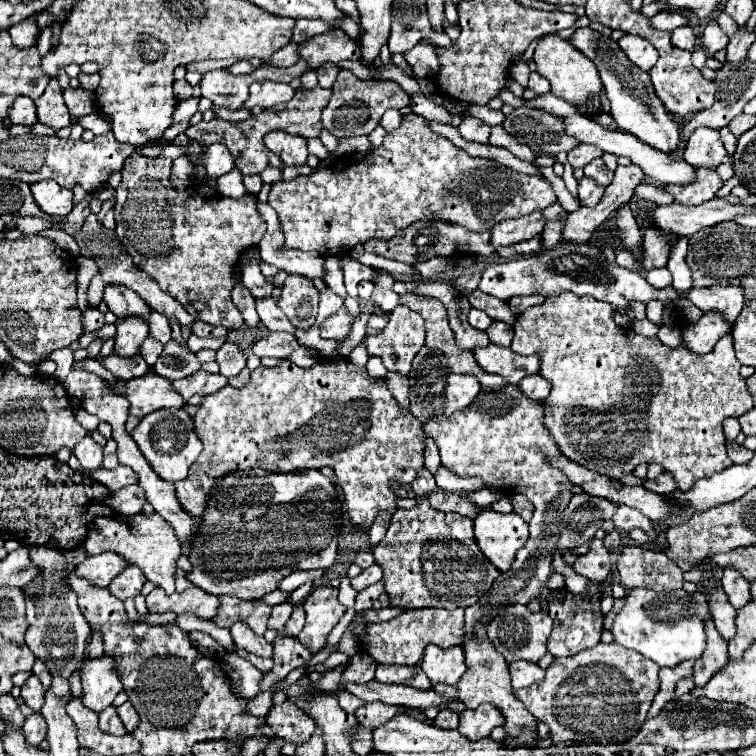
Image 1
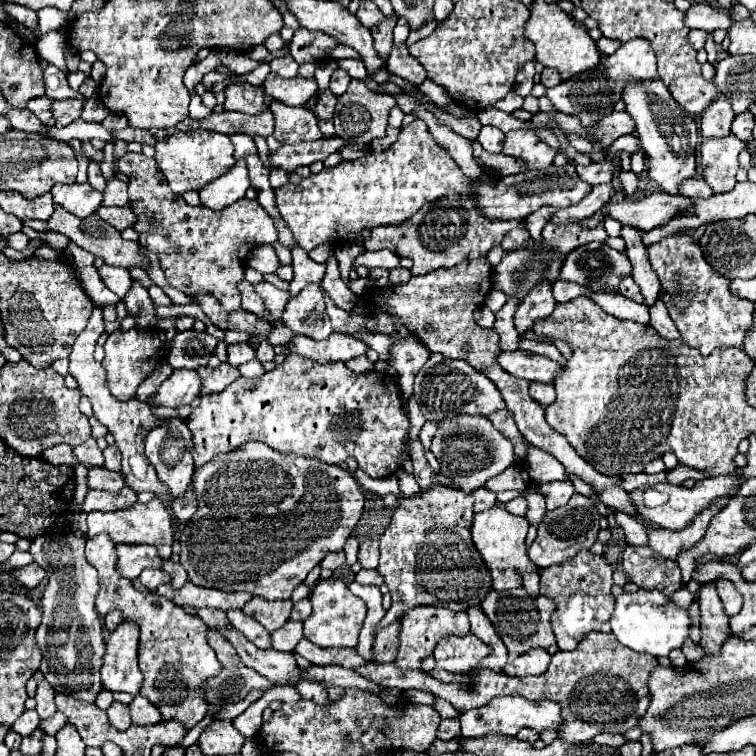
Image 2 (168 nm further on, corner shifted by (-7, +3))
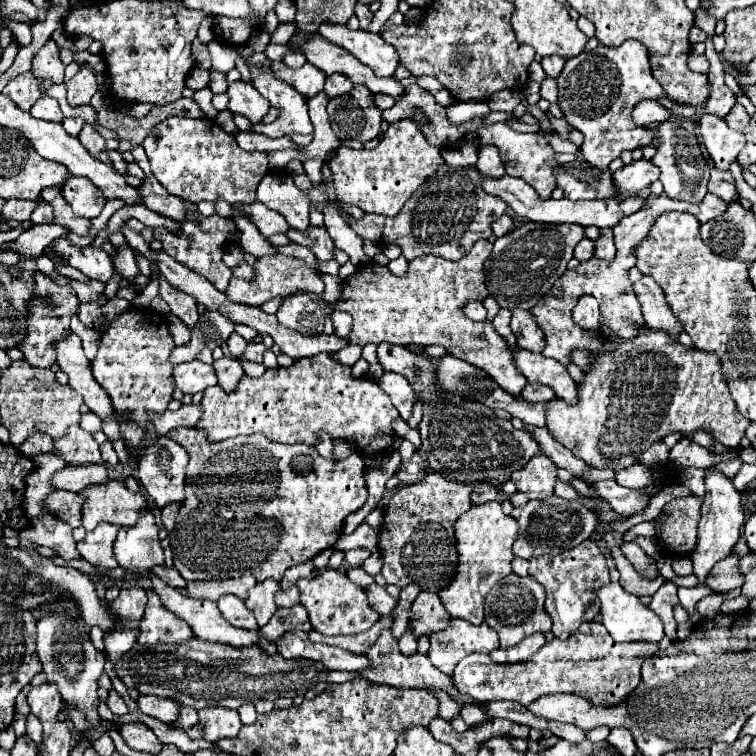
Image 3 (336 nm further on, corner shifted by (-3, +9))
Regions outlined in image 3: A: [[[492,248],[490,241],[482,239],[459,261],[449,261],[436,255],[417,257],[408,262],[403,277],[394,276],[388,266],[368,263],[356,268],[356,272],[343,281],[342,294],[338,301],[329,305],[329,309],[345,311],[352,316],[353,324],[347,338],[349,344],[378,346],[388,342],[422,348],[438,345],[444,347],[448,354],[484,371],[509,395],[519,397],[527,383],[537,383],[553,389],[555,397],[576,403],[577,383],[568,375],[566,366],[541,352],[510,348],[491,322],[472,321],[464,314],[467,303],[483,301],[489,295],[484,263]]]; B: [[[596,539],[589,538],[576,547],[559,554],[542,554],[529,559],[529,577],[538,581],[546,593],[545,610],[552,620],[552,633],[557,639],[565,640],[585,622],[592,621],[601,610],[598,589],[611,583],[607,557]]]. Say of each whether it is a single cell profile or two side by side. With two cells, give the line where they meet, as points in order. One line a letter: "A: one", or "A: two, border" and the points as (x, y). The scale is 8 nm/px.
A: two, border (512, 349), (513, 366), (527, 382)
B: one

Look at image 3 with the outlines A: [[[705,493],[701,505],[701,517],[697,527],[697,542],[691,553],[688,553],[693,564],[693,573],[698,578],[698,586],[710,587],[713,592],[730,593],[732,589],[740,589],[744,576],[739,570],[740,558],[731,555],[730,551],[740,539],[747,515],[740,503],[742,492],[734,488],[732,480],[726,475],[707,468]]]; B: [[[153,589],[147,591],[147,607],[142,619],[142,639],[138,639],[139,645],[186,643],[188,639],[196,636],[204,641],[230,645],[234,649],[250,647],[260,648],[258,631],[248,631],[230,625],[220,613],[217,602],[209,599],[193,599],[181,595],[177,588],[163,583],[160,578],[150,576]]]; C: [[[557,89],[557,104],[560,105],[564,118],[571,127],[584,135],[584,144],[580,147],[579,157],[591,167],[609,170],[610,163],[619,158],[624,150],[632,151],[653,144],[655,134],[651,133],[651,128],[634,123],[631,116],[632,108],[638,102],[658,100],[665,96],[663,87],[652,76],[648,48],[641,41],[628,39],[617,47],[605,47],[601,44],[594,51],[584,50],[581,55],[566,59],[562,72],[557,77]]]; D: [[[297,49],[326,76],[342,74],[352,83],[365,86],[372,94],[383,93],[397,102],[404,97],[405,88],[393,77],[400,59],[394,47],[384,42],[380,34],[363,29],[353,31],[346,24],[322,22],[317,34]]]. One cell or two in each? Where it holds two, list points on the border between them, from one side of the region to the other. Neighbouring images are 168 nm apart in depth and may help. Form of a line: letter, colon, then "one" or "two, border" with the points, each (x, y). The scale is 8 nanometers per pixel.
A: two, border (730, 555), (722, 558), (709, 571), (706, 578), (707, 586)
B: two, border (153, 589), (160, 601), (191, 628), (193, 635)
C: one
D: two, border (317, 34), (351, 52), (377, 76), (392, 77)

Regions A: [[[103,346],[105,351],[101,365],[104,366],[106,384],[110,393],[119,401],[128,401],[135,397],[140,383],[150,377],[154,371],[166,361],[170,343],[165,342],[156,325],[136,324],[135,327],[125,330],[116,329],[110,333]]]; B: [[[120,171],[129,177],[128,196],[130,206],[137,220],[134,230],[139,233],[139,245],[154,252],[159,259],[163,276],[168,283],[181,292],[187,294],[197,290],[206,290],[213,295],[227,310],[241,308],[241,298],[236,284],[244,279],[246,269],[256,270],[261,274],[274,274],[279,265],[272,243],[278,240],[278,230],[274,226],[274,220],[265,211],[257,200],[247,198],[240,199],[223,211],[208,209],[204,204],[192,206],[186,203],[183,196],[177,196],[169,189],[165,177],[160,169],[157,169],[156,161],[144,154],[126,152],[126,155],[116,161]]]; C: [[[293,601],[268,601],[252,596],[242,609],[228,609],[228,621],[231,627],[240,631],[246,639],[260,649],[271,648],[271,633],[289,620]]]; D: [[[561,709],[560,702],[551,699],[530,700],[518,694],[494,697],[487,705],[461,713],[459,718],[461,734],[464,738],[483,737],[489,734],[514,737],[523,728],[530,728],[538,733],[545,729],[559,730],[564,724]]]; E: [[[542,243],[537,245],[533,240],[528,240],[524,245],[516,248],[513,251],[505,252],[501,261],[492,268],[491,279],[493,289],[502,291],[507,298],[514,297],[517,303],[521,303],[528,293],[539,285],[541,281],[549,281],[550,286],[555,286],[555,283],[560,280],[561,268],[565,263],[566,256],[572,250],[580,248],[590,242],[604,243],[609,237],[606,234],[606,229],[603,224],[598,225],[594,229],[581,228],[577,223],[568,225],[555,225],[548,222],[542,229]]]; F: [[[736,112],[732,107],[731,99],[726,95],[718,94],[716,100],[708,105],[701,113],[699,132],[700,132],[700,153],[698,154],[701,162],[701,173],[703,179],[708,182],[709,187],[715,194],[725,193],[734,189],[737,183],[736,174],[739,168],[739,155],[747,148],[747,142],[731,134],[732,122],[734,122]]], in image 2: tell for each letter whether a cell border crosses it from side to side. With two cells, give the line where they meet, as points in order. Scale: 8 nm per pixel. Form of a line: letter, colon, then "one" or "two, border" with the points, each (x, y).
A: one
B: two, border (270, 244), (258, 244), (247, 255), (246, 268)
C: two, border (242, 609), (245, 614), (253, 616), (270, 633)
D: one
E: one
F: two, border (731, 134), (716, 136), (701, 139)

